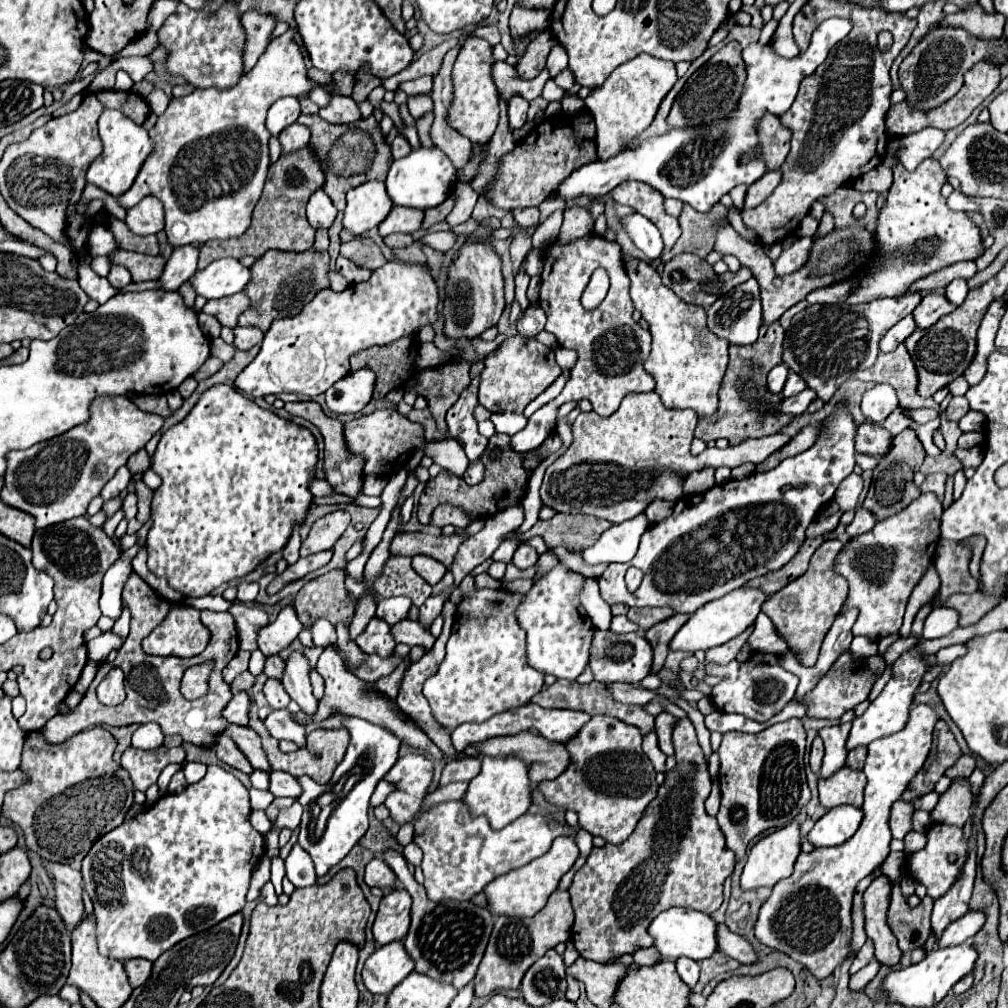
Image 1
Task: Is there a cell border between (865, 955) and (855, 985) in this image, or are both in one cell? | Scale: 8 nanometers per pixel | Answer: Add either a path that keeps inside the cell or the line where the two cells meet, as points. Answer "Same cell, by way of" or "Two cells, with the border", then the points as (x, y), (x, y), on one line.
Two cells, with the border (851, 977), (852, 975), (855, 975), (858, 971), (860, 971), (862, 967), (868, 965), (870, 961), (875, 959)

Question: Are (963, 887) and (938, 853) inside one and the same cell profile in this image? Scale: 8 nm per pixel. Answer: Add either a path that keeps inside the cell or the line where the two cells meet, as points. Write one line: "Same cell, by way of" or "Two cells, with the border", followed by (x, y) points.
Two cells, with the border (934, 900), (943, 897), (958, 880), (962, 867), (966, 864), (969, 852), (971, 851), (969, 840)

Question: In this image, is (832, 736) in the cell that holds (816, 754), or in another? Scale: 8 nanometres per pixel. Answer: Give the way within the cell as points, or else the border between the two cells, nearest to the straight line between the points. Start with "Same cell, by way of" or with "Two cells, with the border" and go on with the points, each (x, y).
Two cells, with the border (818, 736), (822, 738), (825, 747), (825, 755), (822, 761), (822, 766), (819, 774)

